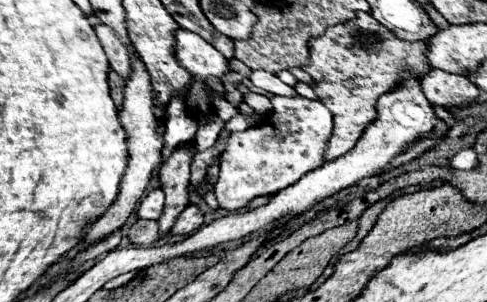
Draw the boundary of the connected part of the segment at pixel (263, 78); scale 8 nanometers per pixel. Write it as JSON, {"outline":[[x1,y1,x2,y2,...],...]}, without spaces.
{"outline":[[253,70,249,76,251,84,267,94,277,94,277,96,291,96,295,94,295,90,287,84,283,84,275,74,269,74,265,70]]}

